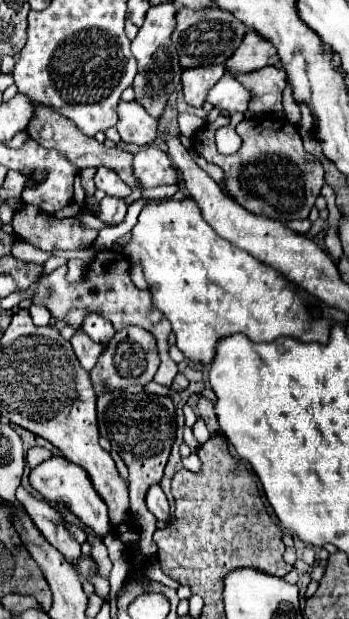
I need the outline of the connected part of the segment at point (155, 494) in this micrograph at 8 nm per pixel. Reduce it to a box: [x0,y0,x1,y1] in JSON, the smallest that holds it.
[145,484,169,520]

